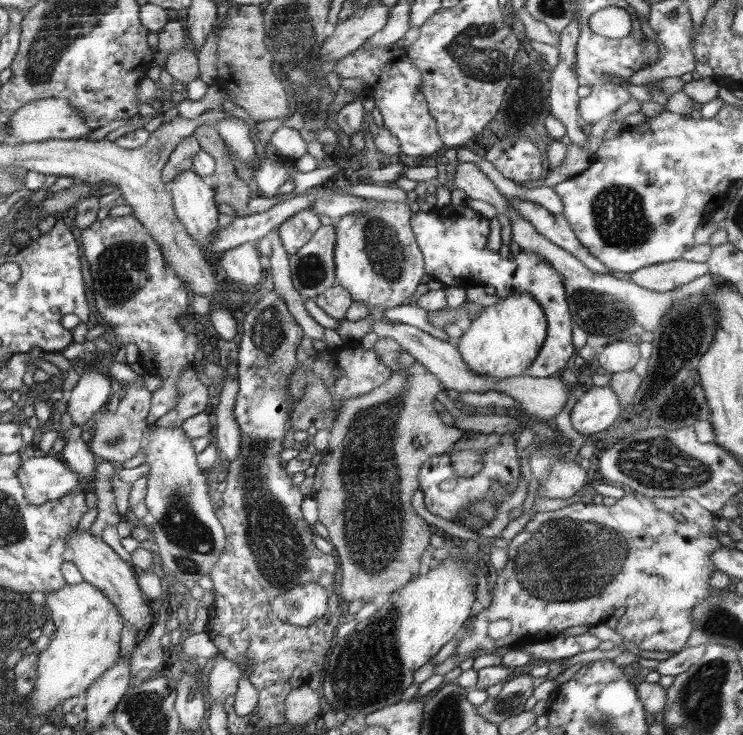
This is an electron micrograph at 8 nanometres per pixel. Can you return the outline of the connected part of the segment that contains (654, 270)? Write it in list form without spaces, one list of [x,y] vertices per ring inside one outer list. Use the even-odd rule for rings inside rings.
[[[683,259],[670,263],[648,266],[640,271],[630,273],[630,281],[652,292],[669,292],[689,284],[709,273],[708,264],[686,262]]]

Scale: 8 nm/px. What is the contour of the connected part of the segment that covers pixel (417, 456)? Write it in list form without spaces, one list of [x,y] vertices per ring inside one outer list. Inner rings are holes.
[[[421,363],[412,364],[403,370],[396,371],[393,376],[382,386],[376,388],[364,396],[358,396],[358,398],[352,398],[352,400],[346,400],[342,406],[340,406],[339,414],[333,422],[333,427],[329,431],[328,446],[321,451],[322,459],[317,466],[317,470],[314,475],[313,492],[310,497],[318,502],[318,520],[326,526],[329,535],[327,539],[332,543],[338,555],[338,560],[342,564],[342,572],[338,577],[338,594],[347,600],[348,603],[354,602],[354,600],[364,600],[364,602],[372,601],[381,592],[390,594],[391,592],[402,589],[405,584],[408,584],[412,580],[412,576],[418,572],[420,568],[420,556],[424,554],[424,550],[428,548],[428,540],[430,540],[430,528],[428,528],[428,522],[424,520],[420,515],[414,512],[412,504],[410,504],[410,496],[418,486],[418,470],[421,470],[422,466],[428,462],[430,458],[438,455],[446,454],[453,450],[454,443],[461,439],[462,431],[459,428],[452,427],[442,423],[440,415],[435,411],[433,402],[436,399],[436,394],[440,391],[444,391],[446,388],[438,380],[438,377],[433,372],[428,371]]]

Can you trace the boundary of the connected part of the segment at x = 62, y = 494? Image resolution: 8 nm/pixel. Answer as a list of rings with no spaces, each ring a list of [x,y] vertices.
[[[54,456],[26,457],[18,468],[18,479],[24,488],[25,497],[34,505],[67,498],[78,486],[83,486],[78,473]]]

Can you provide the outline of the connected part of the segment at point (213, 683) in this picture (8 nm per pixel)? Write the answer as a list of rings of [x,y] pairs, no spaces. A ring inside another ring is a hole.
[[[219,654],[214,657],[213,668],[208,674],[203,675],[203,680],[208,685],[213,702],[223,702],[228,696],[236,693],[241,676],[240,666]]]

